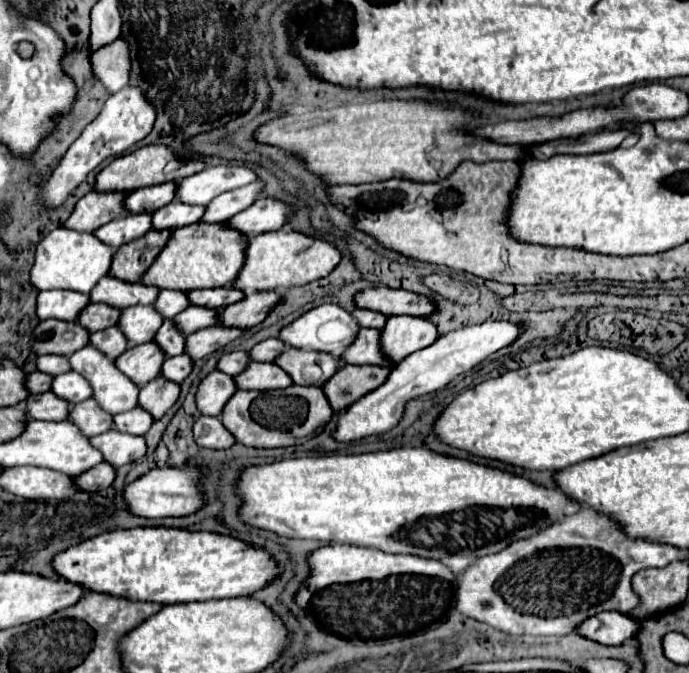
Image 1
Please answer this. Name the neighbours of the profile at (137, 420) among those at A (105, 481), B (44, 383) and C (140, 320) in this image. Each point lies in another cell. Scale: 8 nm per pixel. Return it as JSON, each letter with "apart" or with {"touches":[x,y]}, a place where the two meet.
{"A":"apart","B":"apart","C":"apart"}

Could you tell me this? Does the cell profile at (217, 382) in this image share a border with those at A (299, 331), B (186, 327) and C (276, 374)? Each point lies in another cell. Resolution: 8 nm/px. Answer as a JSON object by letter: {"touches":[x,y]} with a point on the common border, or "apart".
{"A":"apart","B":"apart","C":{"touches":[235,383]}}

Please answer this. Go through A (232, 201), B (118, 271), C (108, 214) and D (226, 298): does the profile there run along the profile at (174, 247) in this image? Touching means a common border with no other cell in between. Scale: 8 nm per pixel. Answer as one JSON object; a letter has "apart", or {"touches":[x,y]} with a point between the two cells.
{"A":{"touches":[212,222]},"B":{"touches":[156,256]},"C":"apart","D":{"touches":[210,287]}}

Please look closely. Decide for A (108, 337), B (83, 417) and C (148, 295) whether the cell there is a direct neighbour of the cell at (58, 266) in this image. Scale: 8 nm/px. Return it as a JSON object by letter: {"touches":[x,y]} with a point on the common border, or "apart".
{"A":"apart","B":"apart","C":{"touches":[98,281]}}

